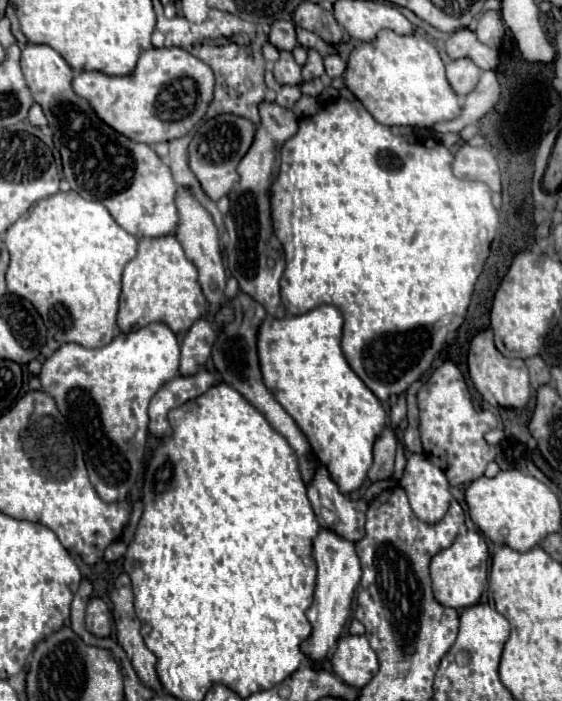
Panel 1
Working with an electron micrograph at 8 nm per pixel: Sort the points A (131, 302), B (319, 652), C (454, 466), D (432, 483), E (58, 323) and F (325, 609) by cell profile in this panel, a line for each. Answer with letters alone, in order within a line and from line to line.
A
B F
C
D
E

